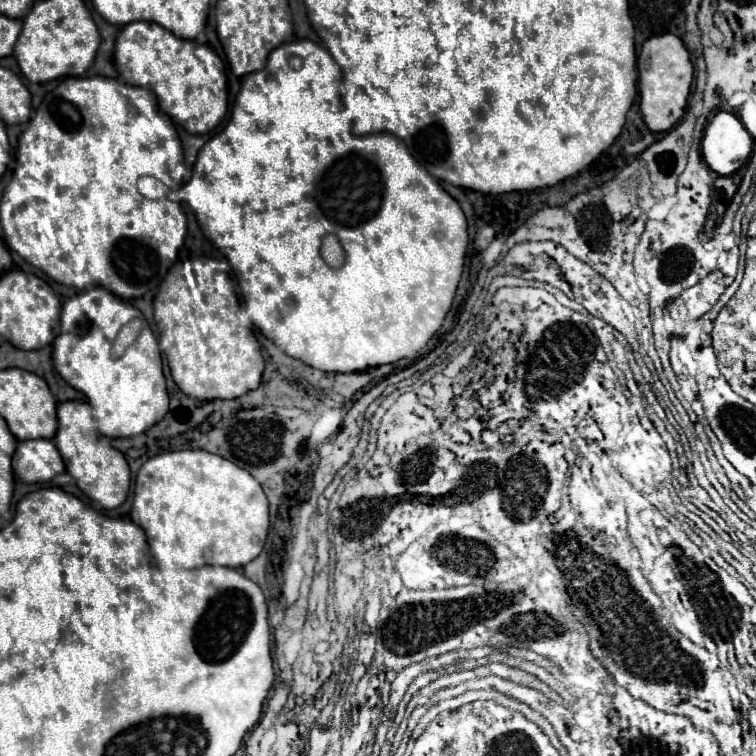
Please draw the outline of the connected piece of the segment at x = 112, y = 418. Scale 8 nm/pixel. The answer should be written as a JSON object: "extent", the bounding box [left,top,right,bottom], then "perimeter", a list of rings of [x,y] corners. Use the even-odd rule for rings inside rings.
{"extent":[52,286,168,438],"perimeter":[[[94,286],[67,298],[61,315],[62,332],[54,340],[52,354],[54,368],[72,388],[88,398],[96,430],[106,438],[128,438],[160,422],[168,412],[168,392],[162,374],[162,356],[150,326],[144,322],[138,340],[134,340],[124,354],[112,354],[112,344],[120,328],[134,318],[142,318],[142,314],[106,288]]]}

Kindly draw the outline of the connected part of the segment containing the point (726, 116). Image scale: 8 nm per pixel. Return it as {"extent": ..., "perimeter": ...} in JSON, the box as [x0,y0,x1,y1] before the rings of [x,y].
{"extent":[702,112,754,176],"perimeter":[[[716,112],[702,138],[702,156],[720,176],[736,172],[750,156],[754,140],[744,124],[730,112]]]}

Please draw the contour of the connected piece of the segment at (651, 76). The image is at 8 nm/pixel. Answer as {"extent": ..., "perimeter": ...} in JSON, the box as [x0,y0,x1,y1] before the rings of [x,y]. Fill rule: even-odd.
{"extent":[638,34,694,132],"perimeter":[[[674,34],[652,36],[642,44],[638,56],[638,92],[640,92],[640,114],[652,132],[670,130],[684,114],[690,84],[694,78],[694,66],[682,40]]]}

